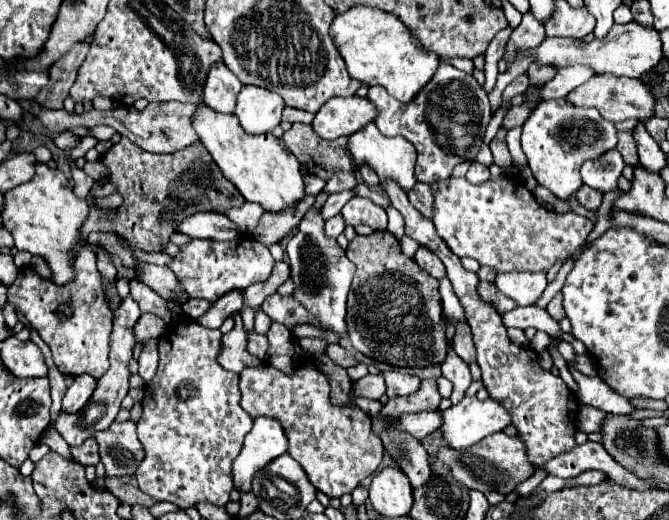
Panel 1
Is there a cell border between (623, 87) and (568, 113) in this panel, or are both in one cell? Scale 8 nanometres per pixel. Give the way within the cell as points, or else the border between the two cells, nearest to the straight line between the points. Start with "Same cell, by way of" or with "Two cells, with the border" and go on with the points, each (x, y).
Two cells, with the border (566, 97), (568, 102), (576, 106), (595, 108), (606, 120), (615, 123)

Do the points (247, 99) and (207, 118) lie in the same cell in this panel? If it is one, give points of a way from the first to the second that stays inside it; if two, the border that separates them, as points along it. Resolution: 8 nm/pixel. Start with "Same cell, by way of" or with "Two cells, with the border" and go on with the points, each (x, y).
Two cells, with the border (234, 113), (239, 118), (239, 123), (242, 125), (242, 128), (244, 128), (244, 130), (248, 132), (248, 134), (262, 135), (272, 133)

